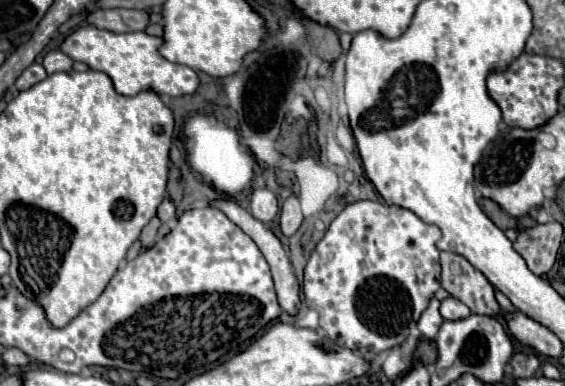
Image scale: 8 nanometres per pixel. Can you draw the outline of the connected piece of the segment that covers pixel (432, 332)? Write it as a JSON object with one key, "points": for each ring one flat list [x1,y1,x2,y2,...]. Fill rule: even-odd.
{"points":[[433,297,429,307,423,311,417,327,419,327,419,331,423,333,425,339,433,339,437,335,437,329,441,327,441,323,443,323,443,317,439,313,439,299]]}

